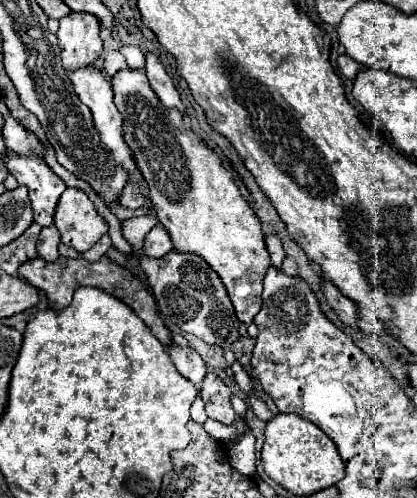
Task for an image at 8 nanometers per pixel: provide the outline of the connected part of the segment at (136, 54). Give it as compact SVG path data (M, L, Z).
M122 46L120 52L124 54L130 68L144 68L144 52L138 46Z

